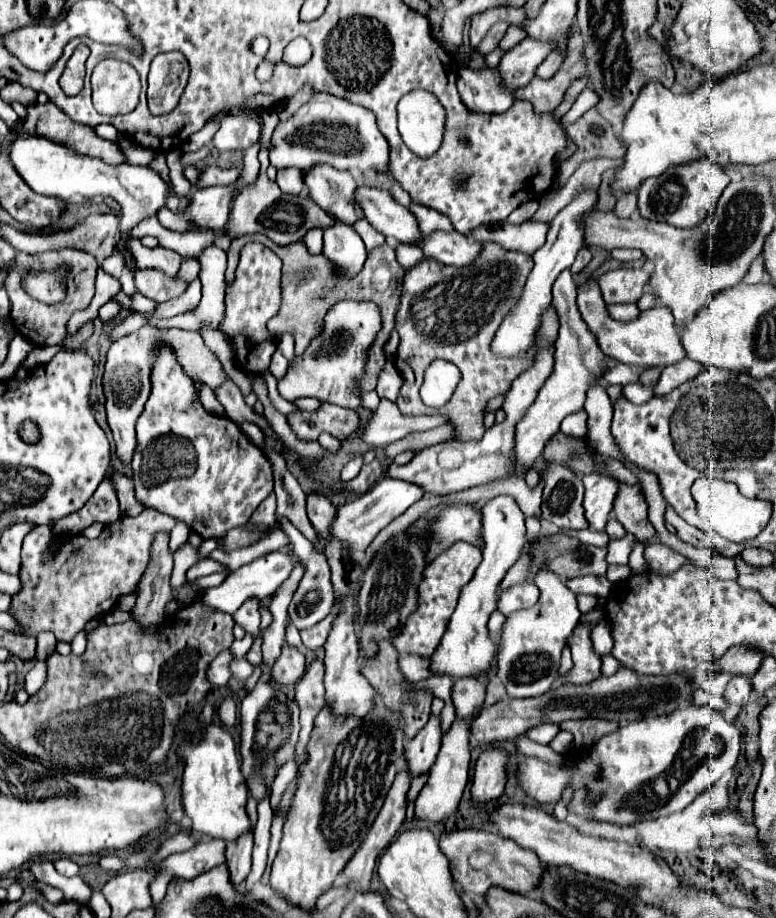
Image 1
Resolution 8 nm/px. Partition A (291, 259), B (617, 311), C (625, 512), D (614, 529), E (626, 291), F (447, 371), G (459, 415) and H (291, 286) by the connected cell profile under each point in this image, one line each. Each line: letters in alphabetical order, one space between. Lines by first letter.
A H
B
C
D
E
F
G

